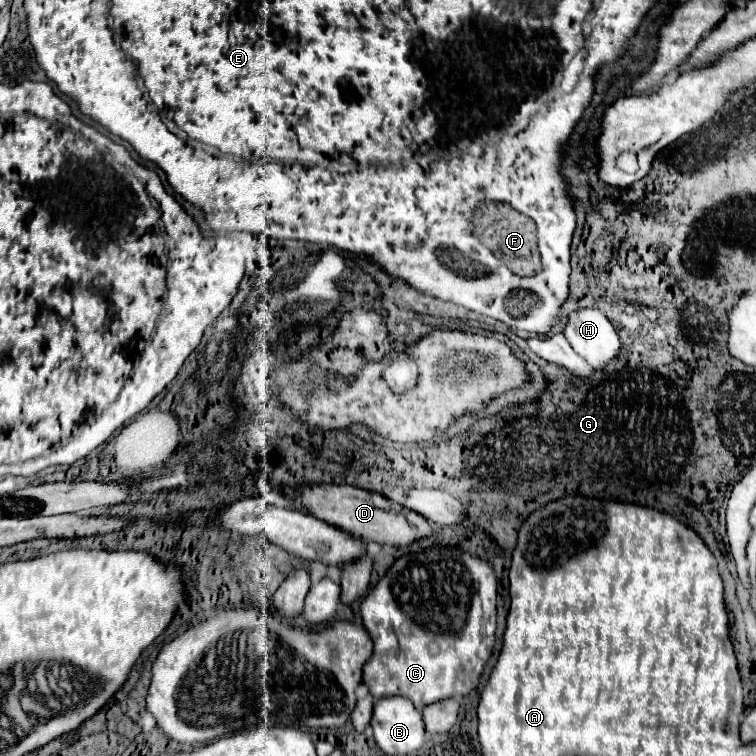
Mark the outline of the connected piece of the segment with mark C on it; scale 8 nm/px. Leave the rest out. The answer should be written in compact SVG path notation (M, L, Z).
M432 548L422 554L410 554L400 558L360 606L362 624L374 640L374 654L364 666L364 684L368 686L370 694L376 700L400 694L410 698L416 708L424 708L436 700L452 696L460 698L470 694L478 686L478 680L496 643L497 597L494 570L488 562L482 562L480 558L462 554L452 548Z

